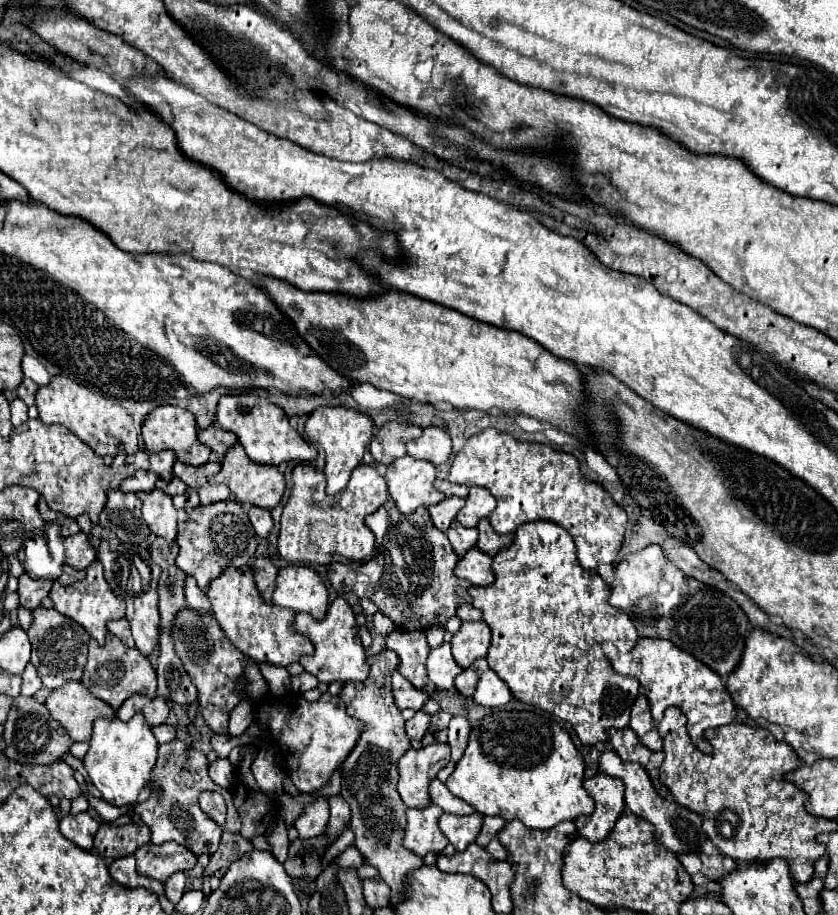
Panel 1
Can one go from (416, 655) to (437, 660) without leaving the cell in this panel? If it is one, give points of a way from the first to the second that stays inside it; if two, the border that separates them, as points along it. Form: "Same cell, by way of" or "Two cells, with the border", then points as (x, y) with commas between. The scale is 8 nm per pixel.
Two cells, with the border (431, 648), (426, 661), (426, 669), (430, 681), (432, 681), (432, 683), (436, 685), (437, 689)

